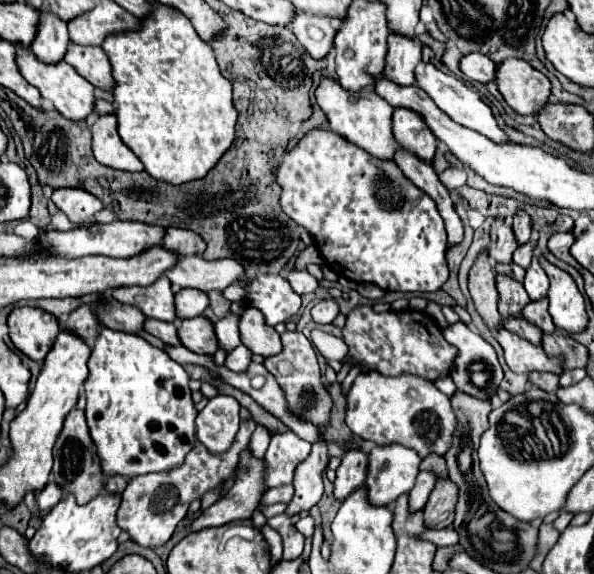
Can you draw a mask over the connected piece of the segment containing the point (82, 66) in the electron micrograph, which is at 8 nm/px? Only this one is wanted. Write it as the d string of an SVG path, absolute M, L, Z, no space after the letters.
M68 46L68 54L64 58L82 78L86 78L92 86L100 90L110 90L114 88L114 78L112 78L112 66L108 62L108 56L104 54L102 48L98 46Z

